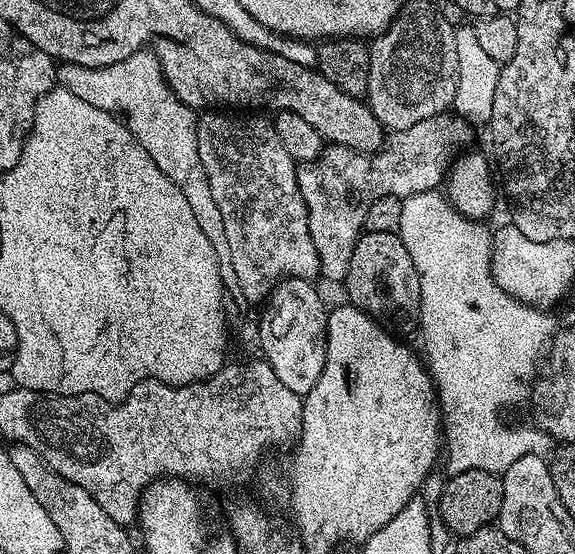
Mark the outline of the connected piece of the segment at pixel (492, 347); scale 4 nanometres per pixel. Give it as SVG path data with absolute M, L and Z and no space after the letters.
M440 190L424 191L423 193L415 193L408 195L407 198L401 200L402 212L399 218L399 225L396 234L401 236L403 245L407 245L407 253L411 253L411 261L415 261L415 269L419 273L419 297L421 298L421 322L419 324L419 336L421 335L421 343L425 346L423 350L423 359L429 368L429 376L433 379L433 385L437 389L437 401L441 409L441 430L443 432L443 467L445 463L446 472L449 475L458 475L459 473L467 473L467 469L483 469L494 473L504 473L507 468L515 461L519 461L519 457L524 455L536 455L545 453L551 444L550 436L536 426L530 427L508 427L501 420L500 411L504 407L513 407L516 403L521 403L525 398L530 398L531 388L538 378L539 368L543 363L543 356L546 354L547 348L553 342L555 334L555 326L553 327L553 319L548 310L540 307L532 307L529 303L519 301L515 297L511 297L511 293L507 293L495 281L493 270L491 269L491 253L493 252L493 231L485 228L484 222L476 219L468 219L463 213L459 213L449 202L448 198Z

